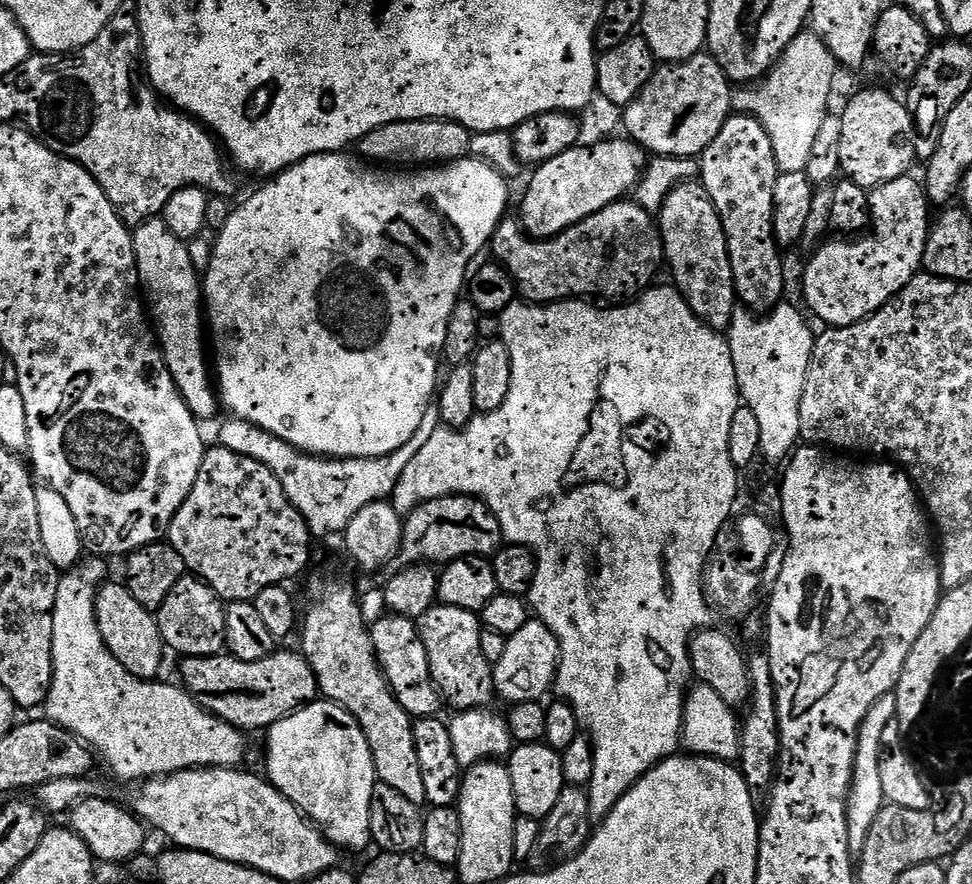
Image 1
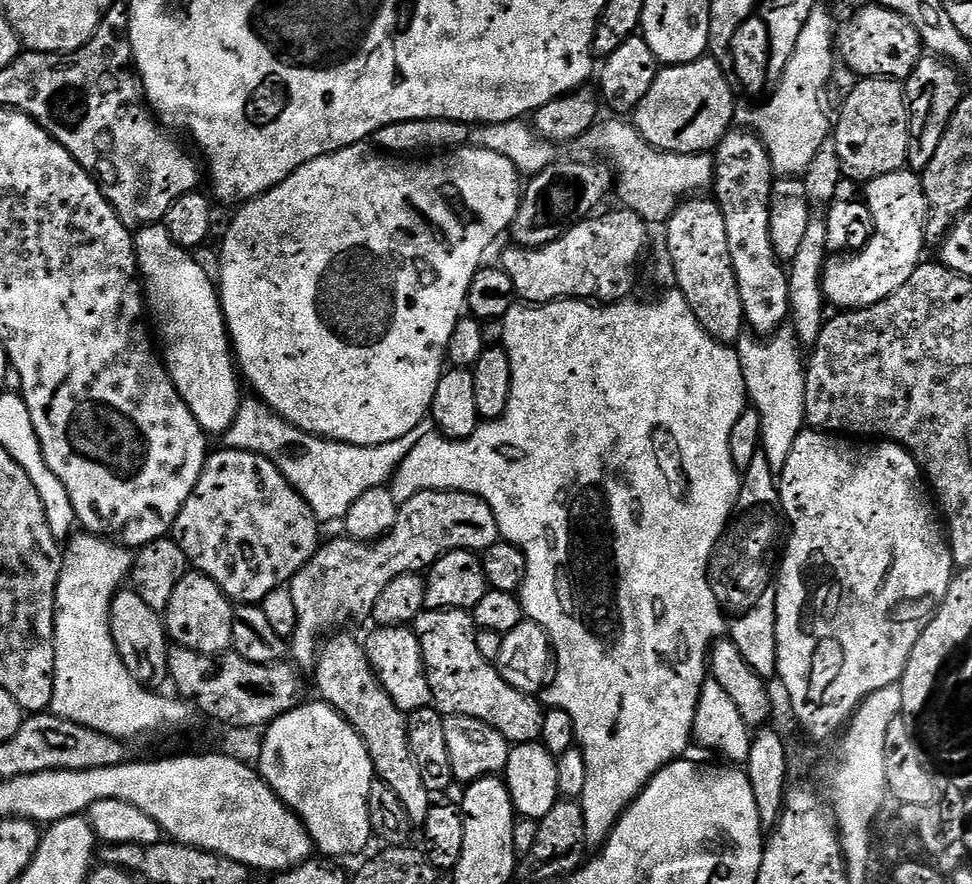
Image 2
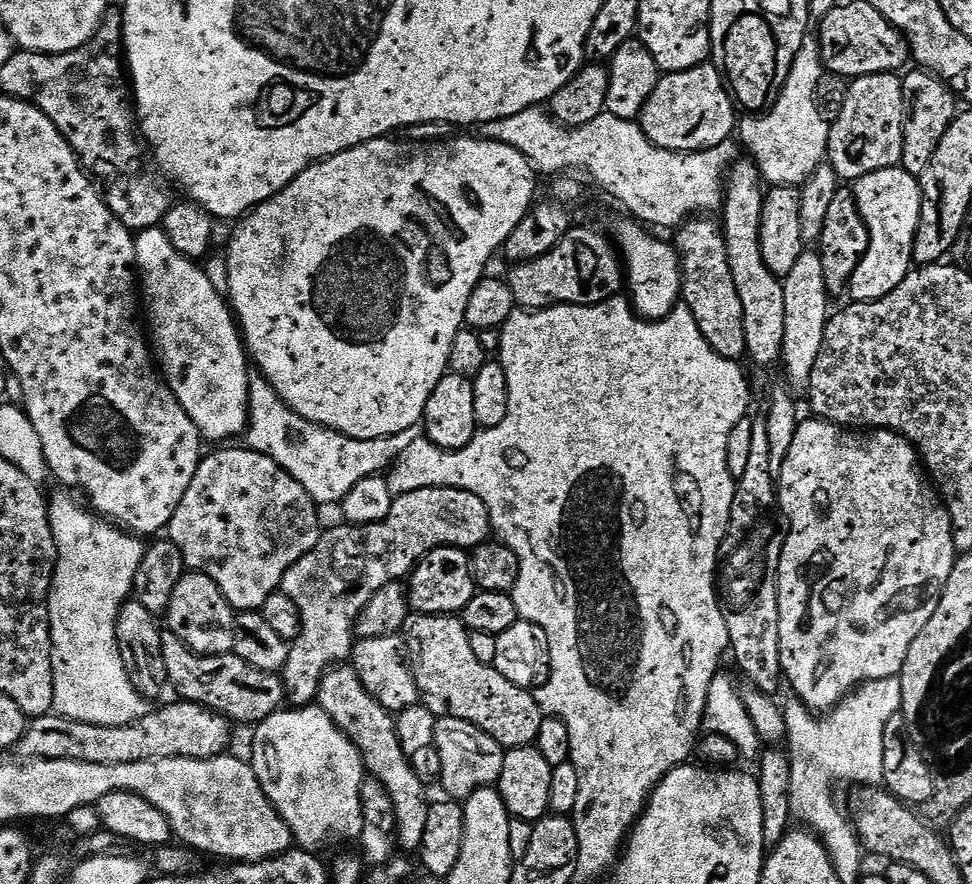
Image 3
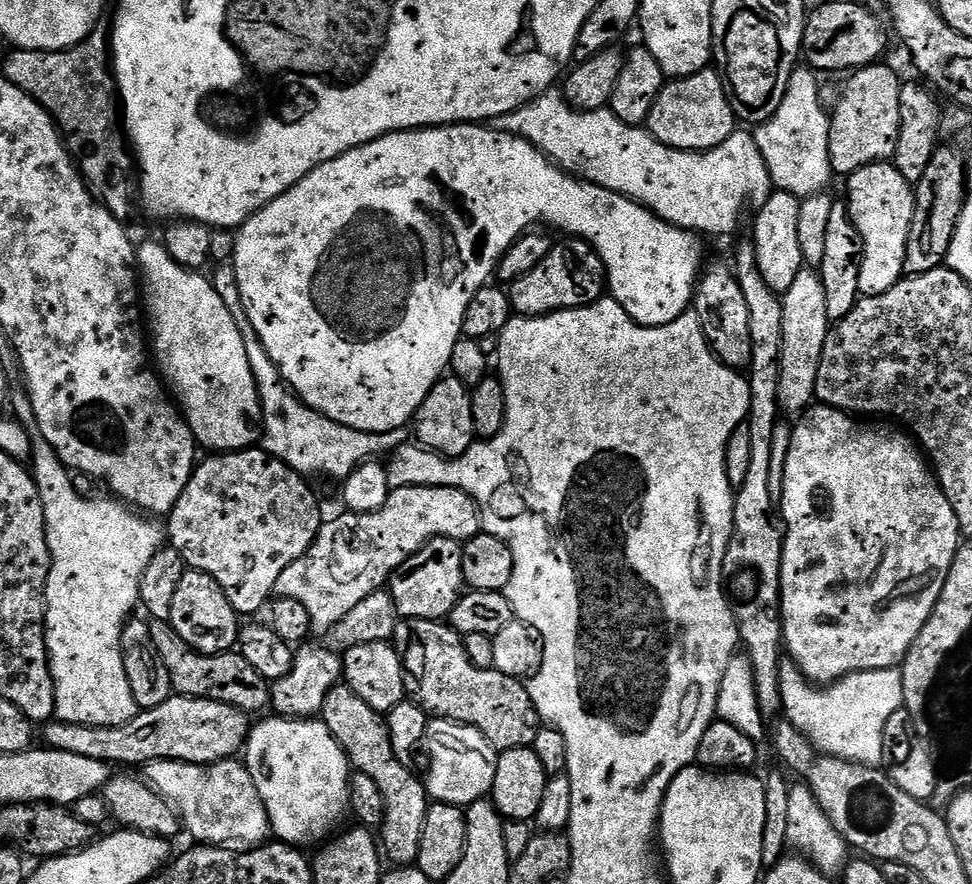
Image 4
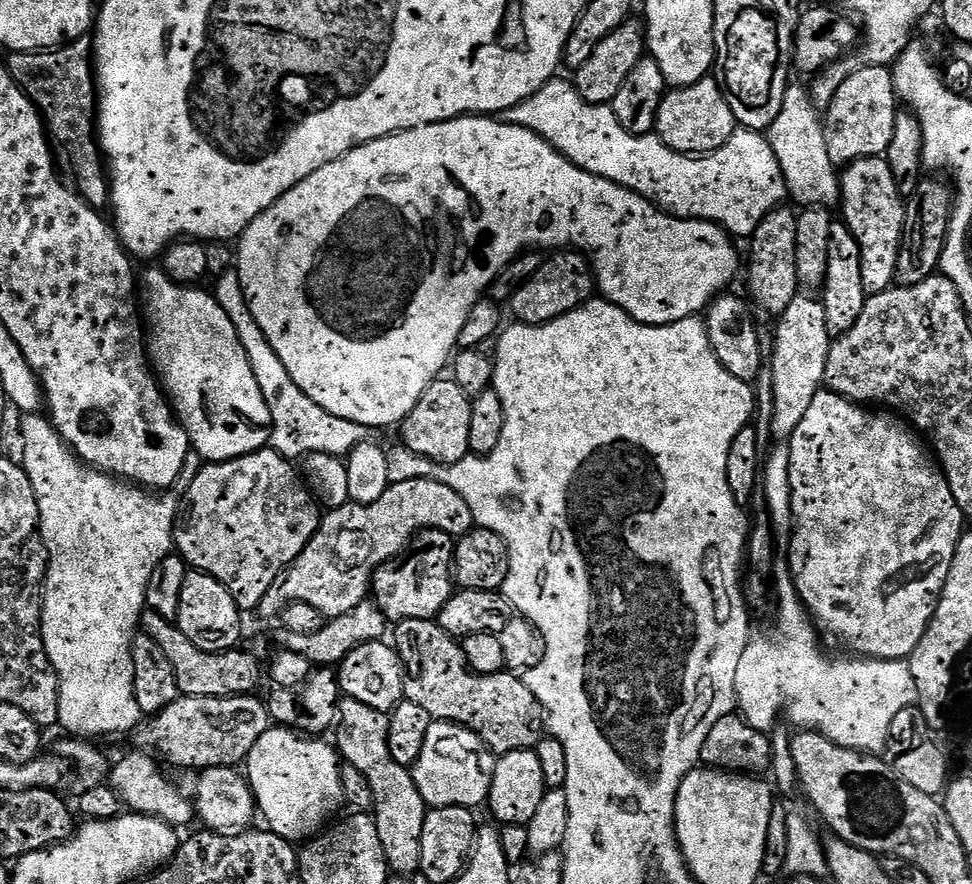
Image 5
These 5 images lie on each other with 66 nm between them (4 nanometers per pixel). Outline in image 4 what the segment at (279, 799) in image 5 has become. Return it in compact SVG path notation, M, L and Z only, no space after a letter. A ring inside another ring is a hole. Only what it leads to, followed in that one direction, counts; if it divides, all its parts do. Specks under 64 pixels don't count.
M275 718L264 720L253 727L248 742L242 752L242 760L258 786L258 794L266 806L271 835L281 844L304 846L327 841L333 835L332 827L340 820L340 815L349 811L348 782L350 765L348 756L342 750L334 734L320 718Z

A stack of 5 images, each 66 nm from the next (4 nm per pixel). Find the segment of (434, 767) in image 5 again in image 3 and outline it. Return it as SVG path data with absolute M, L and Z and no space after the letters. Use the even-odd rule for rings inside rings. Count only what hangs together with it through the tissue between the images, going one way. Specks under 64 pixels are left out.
M449 716L439 717L436 721L436 749L440 759L438 784L452 795L449 797L453 801L463 802L479 788L499 785L506 749L494 742L490 734L478 730L478 726Z

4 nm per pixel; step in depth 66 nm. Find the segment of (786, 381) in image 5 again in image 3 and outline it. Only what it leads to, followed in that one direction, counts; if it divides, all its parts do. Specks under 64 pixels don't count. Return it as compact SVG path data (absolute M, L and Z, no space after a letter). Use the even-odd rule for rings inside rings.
M805 250L797 264L791 268L790 274L782 277L782 283L786 301L786 338L780 355L782 369L784 368L784 376L788 379L787 387L793 393L804 394L810 386L810 374L814 374L814 362L818 362L818 350L822 350L822 338L826 338L830 315L830 297L826 290L826 274L822 274L819 251Z

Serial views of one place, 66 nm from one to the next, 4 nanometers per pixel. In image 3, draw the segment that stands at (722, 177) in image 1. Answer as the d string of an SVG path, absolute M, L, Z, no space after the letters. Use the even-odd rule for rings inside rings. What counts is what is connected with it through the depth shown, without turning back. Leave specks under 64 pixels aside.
M751 158L737 159L736 163L728 169L726 183L724 185L724 207L722 209L722 231L724 234L724 241L726 242L726 258L730 258L730 274L734 274L734 286L738 289L738 299L742 302L742 327L746 329L746 356L750 361L753 360L760 368L768 368L771 364L779 365L781 363L780 355L782 354L782 346L786 338L786 301L784 299L784 286L781 277L772 273L770 266L766 266L766 262L762 262L762 242L760 241L760 227L762 226L762 206L764 205L765 189L762 185L762 177L759 166Z

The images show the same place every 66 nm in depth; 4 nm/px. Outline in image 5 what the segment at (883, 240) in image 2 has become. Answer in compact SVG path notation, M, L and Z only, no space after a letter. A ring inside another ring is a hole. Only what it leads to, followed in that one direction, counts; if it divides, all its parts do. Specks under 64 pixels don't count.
M870 156L847 165L839 177L839 199L844 204L842 219L862 250L862 286L869 294L885 292L896 279L906 203L885 157Z

